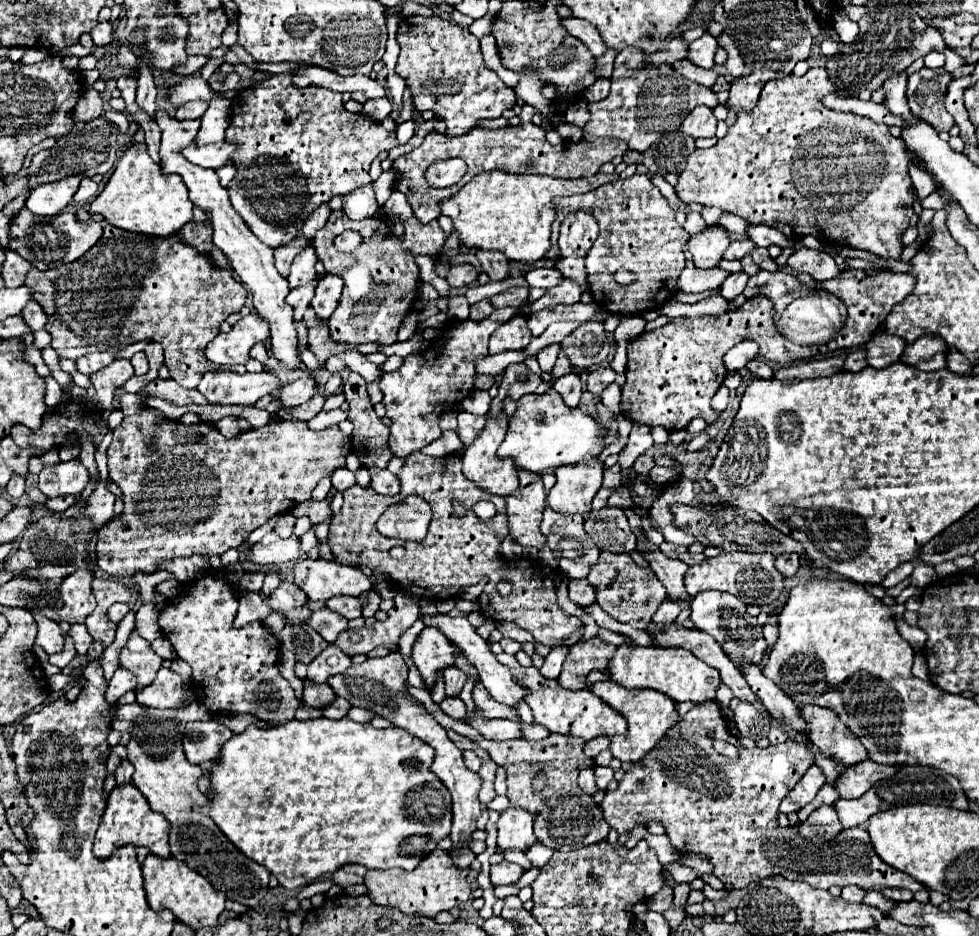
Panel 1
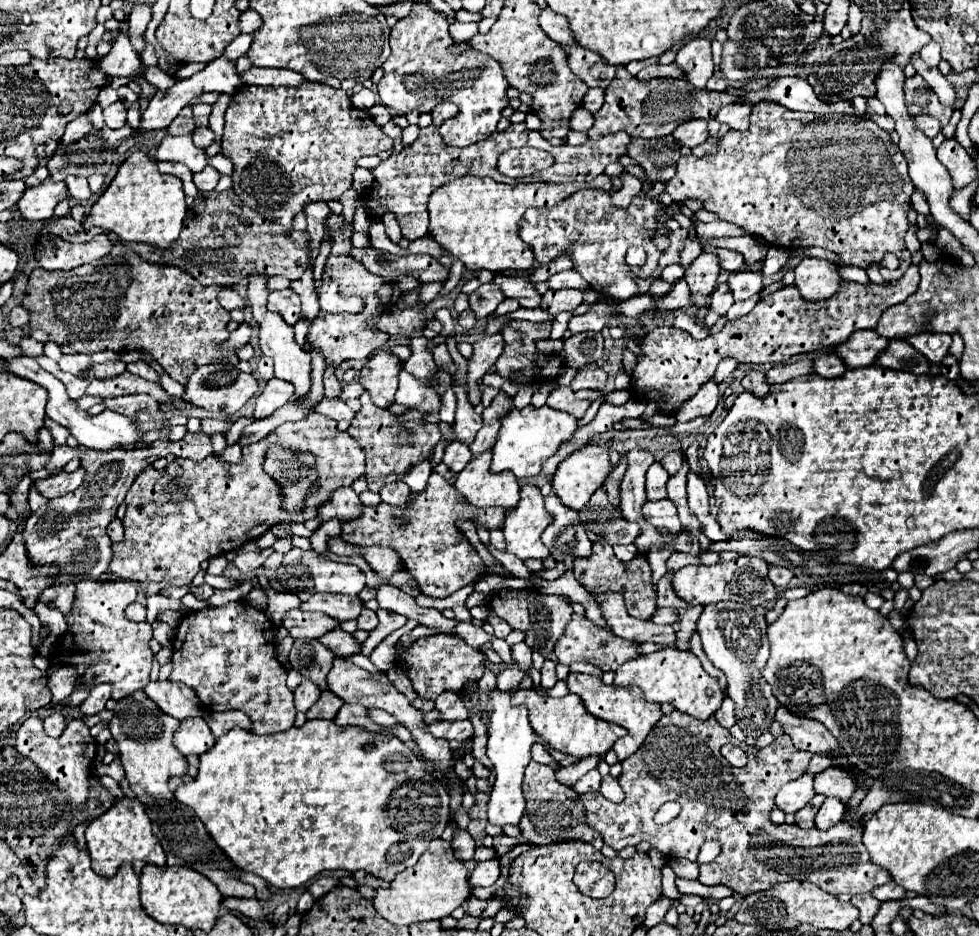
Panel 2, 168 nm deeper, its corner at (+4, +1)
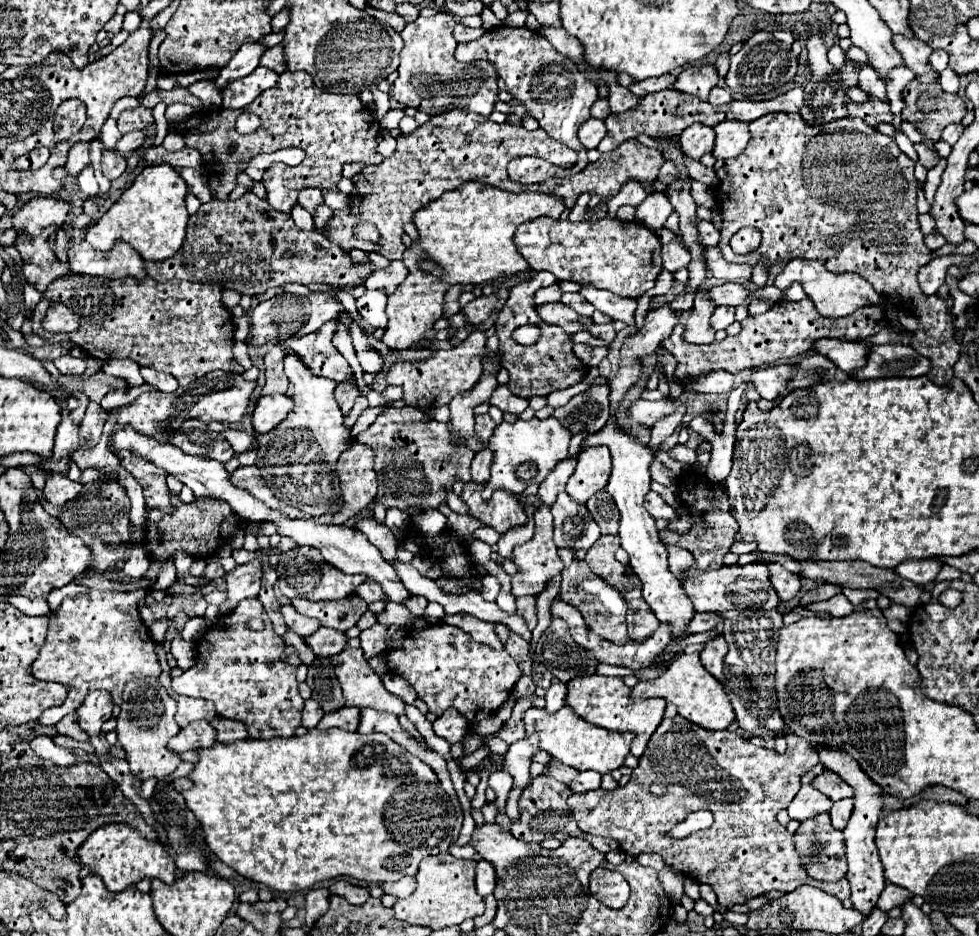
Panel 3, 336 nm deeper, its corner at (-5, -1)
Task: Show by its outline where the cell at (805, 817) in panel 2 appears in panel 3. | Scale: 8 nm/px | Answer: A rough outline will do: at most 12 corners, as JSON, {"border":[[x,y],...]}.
{"border":[[828,814],[802,822],[794,846],[810,878],[846,878],[844,834]]}

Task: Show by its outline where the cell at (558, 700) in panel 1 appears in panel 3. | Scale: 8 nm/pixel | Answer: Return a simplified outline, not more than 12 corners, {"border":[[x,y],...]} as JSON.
{"border":[[528,708],[526,734],[576,770],[608,774],[630,754],[634,734]]}

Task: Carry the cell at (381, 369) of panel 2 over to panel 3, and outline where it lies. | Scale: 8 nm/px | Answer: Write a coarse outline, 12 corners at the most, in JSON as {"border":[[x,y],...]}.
{"border":[[484,332],[426,362],[398,362],[388,384],[416,408],[448,406],[482,376]]}

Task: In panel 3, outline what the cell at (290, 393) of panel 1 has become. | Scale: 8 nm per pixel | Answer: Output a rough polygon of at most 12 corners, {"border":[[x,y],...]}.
{"border":[[286,394],[260,396],[252,426],[266,434],[290,412]]}

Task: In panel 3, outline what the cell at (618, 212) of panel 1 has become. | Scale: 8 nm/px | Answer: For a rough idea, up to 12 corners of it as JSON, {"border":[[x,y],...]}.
{"border":[[536,218],[514,242],[532,270],[640,298],[662,270],[640,222]]}

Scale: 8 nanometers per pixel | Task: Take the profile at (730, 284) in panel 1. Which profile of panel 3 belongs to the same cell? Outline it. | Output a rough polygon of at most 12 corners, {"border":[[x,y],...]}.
{"border":[[718,306],[710,318],[714,330],[734,322],[734,308]]}

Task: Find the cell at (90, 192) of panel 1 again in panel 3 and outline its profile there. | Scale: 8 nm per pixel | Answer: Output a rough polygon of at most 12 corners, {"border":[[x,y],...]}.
{"border":[[92,166],[78,176],[80,192],[86,198],[98,196],[98,182]]}

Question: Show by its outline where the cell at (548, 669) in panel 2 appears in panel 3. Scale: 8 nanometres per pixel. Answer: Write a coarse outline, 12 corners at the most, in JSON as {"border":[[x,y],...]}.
{"border":[[552,678],[544,696],[546,712],[558,712],[564,706],[566,684]]}

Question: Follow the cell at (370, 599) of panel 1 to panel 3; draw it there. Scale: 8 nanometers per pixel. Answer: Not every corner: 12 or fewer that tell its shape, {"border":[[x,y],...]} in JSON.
{"border":[[382,624],[360,632],[360,648],[366,660],[386,650]]}

